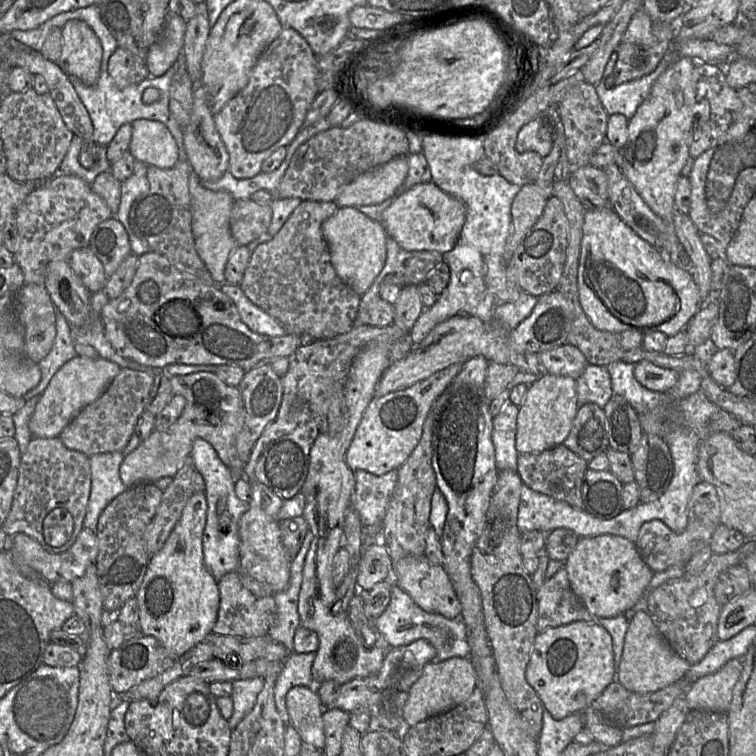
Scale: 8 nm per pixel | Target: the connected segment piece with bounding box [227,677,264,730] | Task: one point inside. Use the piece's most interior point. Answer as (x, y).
(245, 692)

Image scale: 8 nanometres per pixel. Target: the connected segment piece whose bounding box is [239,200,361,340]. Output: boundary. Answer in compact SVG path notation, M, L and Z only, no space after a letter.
M302 201L272 240L259 244L251 253L239 287L252 303L275 318L288 334L310 340L330 339L348 332L354 325L361 296L336 274L321 228L322 223L333 216L338 208L334 201Z

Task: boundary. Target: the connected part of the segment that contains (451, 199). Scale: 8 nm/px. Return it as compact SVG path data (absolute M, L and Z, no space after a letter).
M430 181L416 184L400 195L383 212L381 223L387 236L394 238L399 246L407 251L437 251L444 254L454 248L465 219L465 203L461 199L444 192L433 181Z

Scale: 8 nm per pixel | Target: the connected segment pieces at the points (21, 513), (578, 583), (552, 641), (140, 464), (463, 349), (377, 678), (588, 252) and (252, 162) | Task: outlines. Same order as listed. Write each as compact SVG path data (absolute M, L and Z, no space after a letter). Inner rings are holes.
M59 437L32 438L21 456L17 486L10 512L2 525L3 531L12 537L24 533L35 539L50 553L62 553L69 549L82 528L91 490L89 457L68 449ZM55 508L65 508L72 515L74 529L71 538L61 547L48 545L43 535L43 521Z
M617 535L580 538L564 562L571 588L597 618L613 618L630 610L642 597L654 572L641 557L635 543Z
M576 621L538 633L526 668L526 680L555 720L583 714L615 680L612 637L601 625Z
M211 372L171 376L170 383L173 394L185 398L185 408L172 426L164 431L154 430L135 450L124 457L119 474L126 488L142 483L154 483L164 477L174 477L190 457L192 443L196 438L207 441L228 468L235 456L236 438L245 418L244 403L239 389L225 384Z
M453 316L437 324L418 345L398 361L394 361L383 372L375 389L375 397L404 390L452 364L463 364L467 360L483 356L489 362L512 364L519 371L542 376L545 370L539 362L538 354L516 352L509 344L509 332L498 321L483 321L476 316Z
M424 639L410 645L390 648L384 657L381 669L366 678L355 678L339 687L335 699L325 709L341 709L348 713L365 708L371 718L371 730L387 730L397 735L404 731L403 709L412 685L420 678L427 663L435 661L436 649Z
M611 206L585 212L578 292L588 319L596 329L603 331L635 330L643 335L660 331L670 337L684 330L699 310L699 290L692 274L680 265L665 262L659 250L640 238Z
M283 27L278 37L274 39L274 41L258 58L255 66L252 69L248 84L238 94L236 94L217 114L214 115L216 128L229 153L229 171L231 174L237 179L248 179L259 174L262 171L261 169L263 161L279 147L288 146L296 137L298 132L302 129L302 127L304 127L306 114L318 93L316 55L312 51L307 41L297 31L289 27Z

